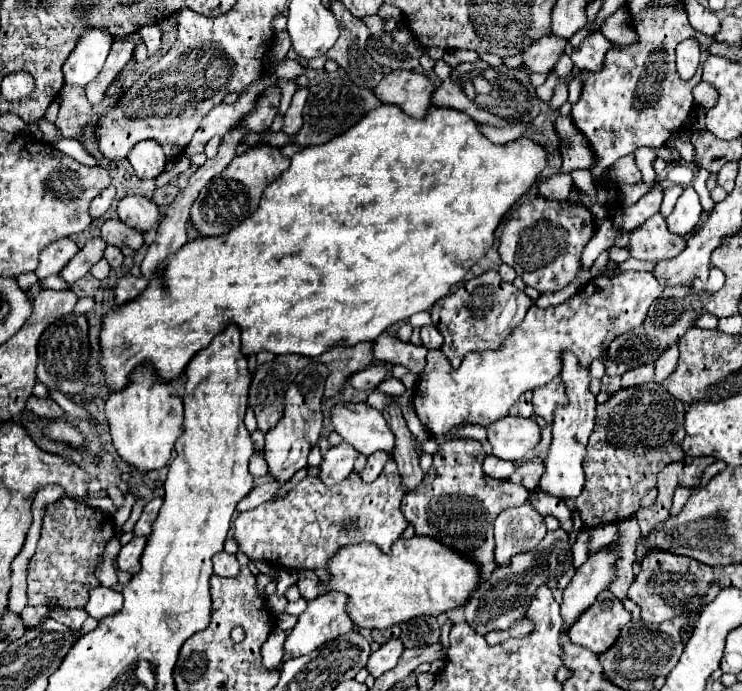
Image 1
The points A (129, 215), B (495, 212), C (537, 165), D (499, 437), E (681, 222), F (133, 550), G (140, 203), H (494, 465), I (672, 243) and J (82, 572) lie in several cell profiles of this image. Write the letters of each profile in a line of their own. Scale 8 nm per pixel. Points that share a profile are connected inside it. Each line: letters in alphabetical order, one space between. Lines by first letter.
A G
B C
D
E
F
H
I
J

